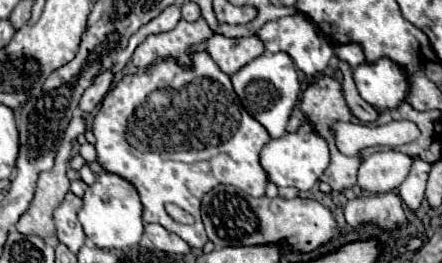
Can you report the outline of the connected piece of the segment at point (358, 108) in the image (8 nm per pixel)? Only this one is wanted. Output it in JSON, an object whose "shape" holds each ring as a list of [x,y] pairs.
{"shape":[[[341,59],[337,61],[337,65],[339,65],[339,69],[343,71],[343,77],[345,77],[343,79],[343,93],[345,93],[349,109],[353,111],[353,115],[359,121],[363,121],[363,123],[375,123],[377,117],[379,117],[379,111],[359,97],[355,81],[353,81],[353,67],[347,61],[341,61]]]}

